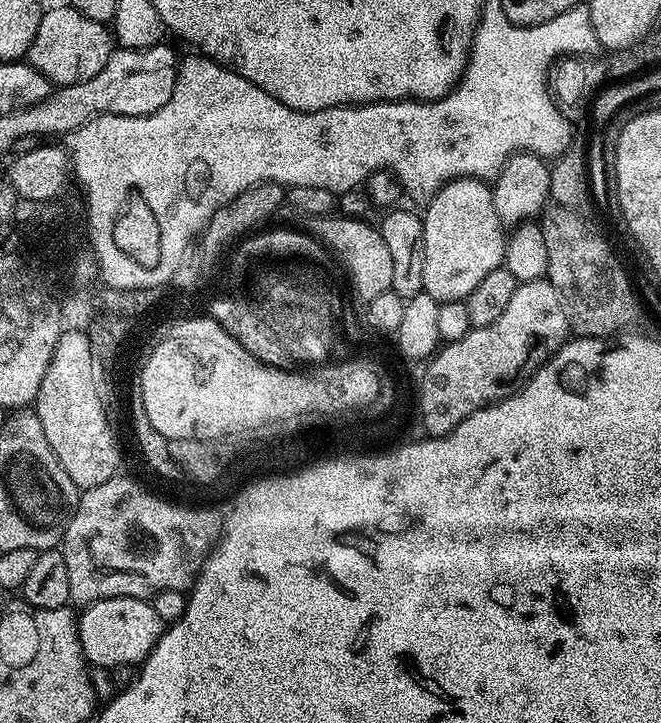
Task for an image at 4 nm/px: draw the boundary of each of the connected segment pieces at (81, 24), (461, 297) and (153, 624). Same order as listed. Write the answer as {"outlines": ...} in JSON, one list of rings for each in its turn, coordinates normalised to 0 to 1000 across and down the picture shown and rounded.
{"outlines":[[[[106,6],[62,18],[56,47],[42,73],[50,94],[86,120],[133,112],[148,102],[172,71],[172,53],[159,33],[132,25]]],[[[684,246],[646,278],[643,288],[641,404],[667,418],[700,418],[741,373],[764,364],[766,315],[747,290],[743,259],[732,249]]],[[[195,824],[160,827],[132,837],[123,846],[127,848],[118,852],[121,892],[129,913],[148,924],[172,925],[188,917],[210,920],[230,903],[230,895],[242,887],[242,876],[251,867],[239,849],[233,849],[222,828],[210,830]]]]}

